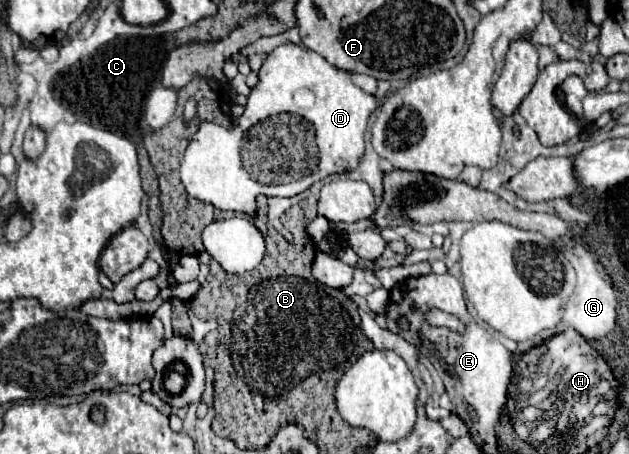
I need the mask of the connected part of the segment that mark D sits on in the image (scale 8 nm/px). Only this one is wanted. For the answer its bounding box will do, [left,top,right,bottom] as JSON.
[181,44,375,217]

